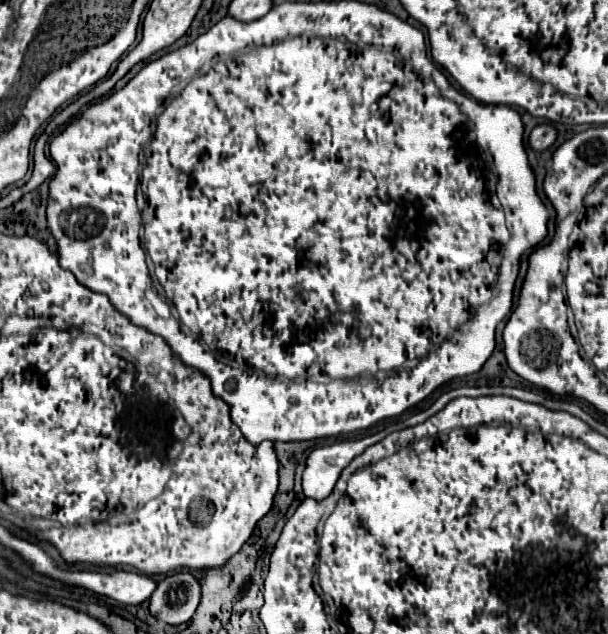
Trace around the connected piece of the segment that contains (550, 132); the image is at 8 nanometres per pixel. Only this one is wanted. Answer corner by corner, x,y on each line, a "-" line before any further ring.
538,124
530,134
530,146
538,152
548,150
558,138
558,130
552,124

